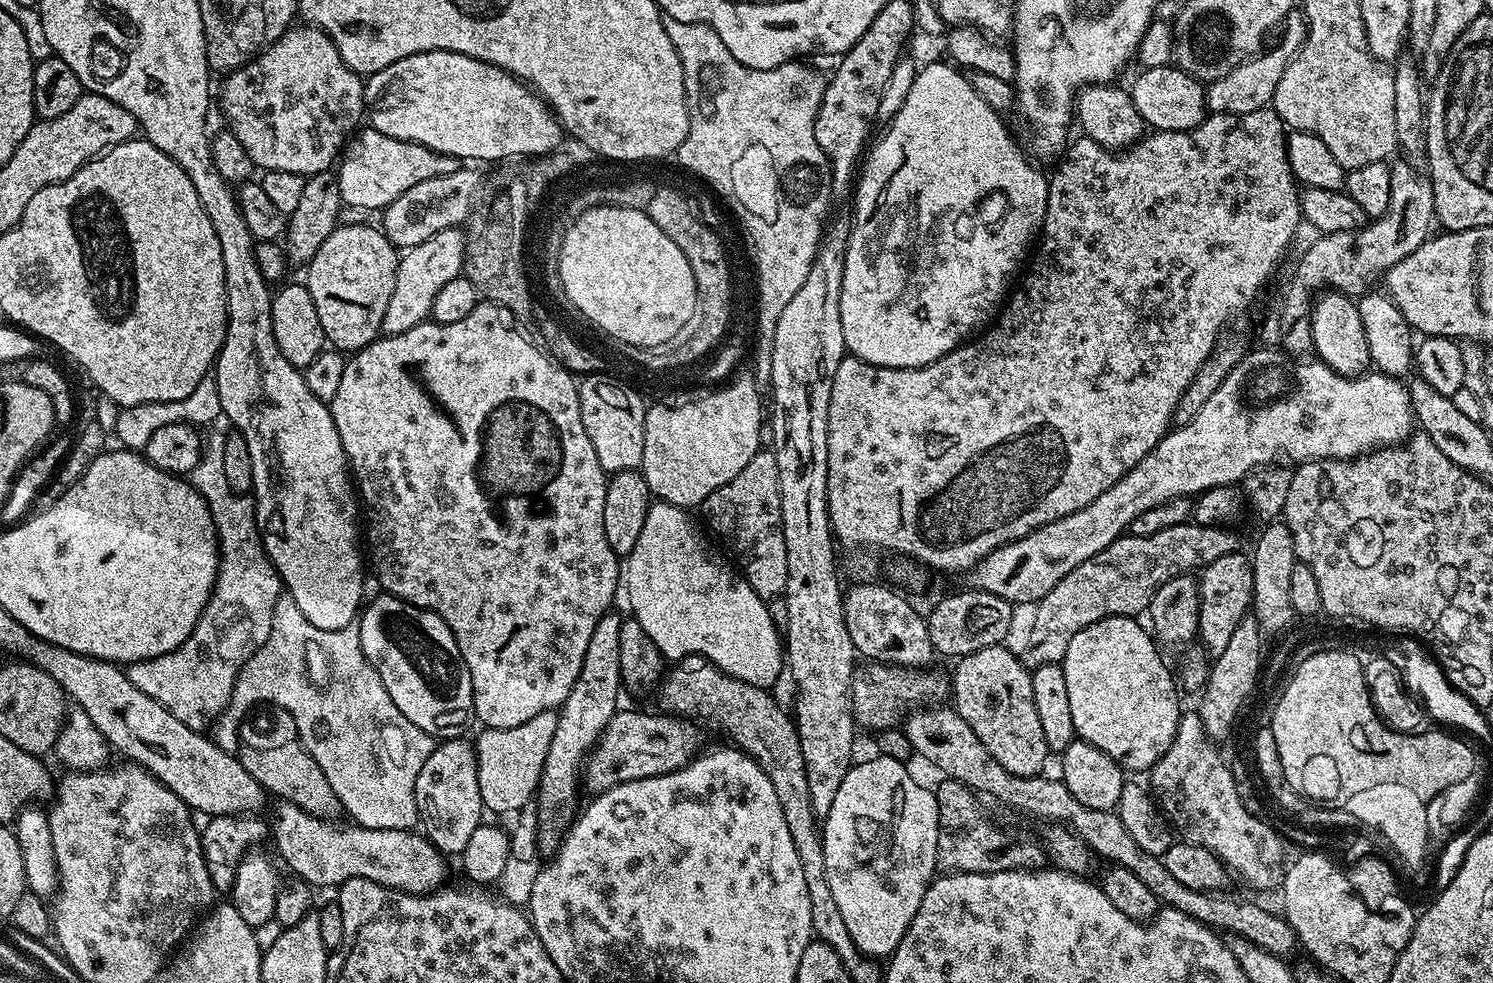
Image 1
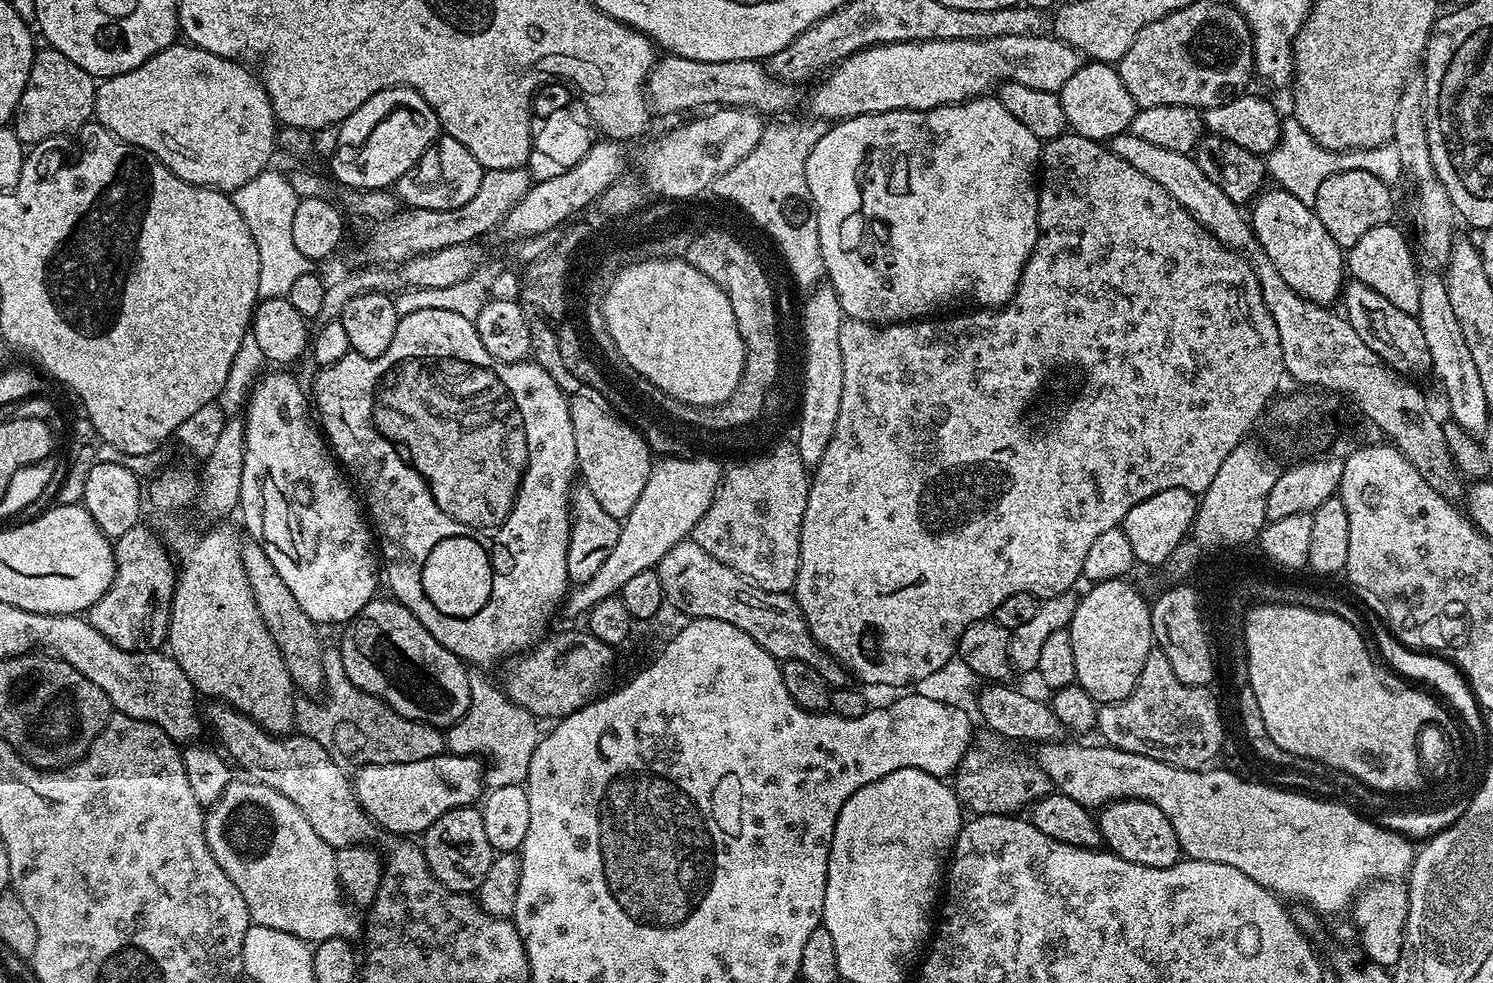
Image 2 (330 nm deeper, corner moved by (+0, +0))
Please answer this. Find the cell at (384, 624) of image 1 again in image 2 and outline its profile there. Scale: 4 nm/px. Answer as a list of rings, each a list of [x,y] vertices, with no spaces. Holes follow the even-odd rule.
[[[373,598],[359,616],[348,621],[343,629],[344,637],[340,640],[338,651],[345,674],[350,678],[350,682],[354,682],[354,686],[383,700],[399,716],[420,720],[441,730],[456,724],[470,706],[469,669],[463,660],[446,650],[446,646],[442,646],[442,642],[438,642],[434,634],[430,634],[430,630],[426,630],[426,626],[422,626],[422,622],[418,622],[418,618],[414,618],[414,614],[410,614],[410,610],[406,610],[406,606],[402,606],[399,600],[380,599]]]

